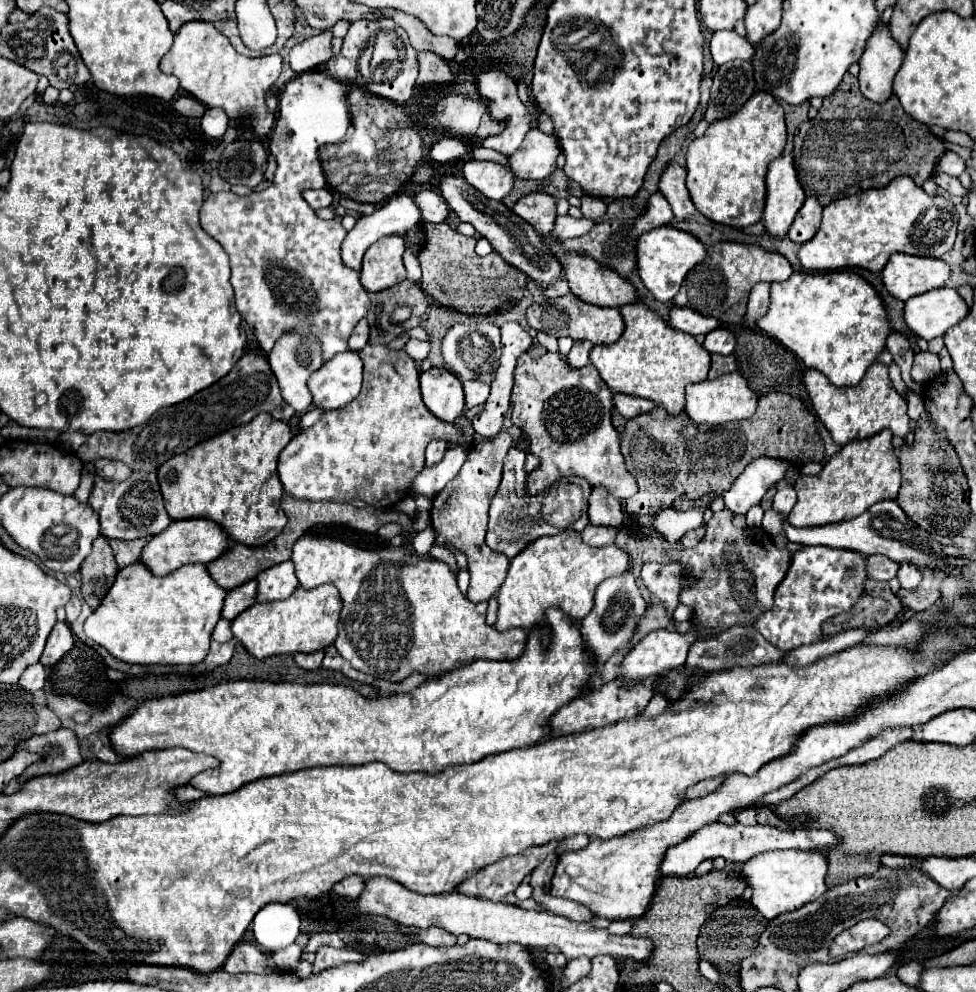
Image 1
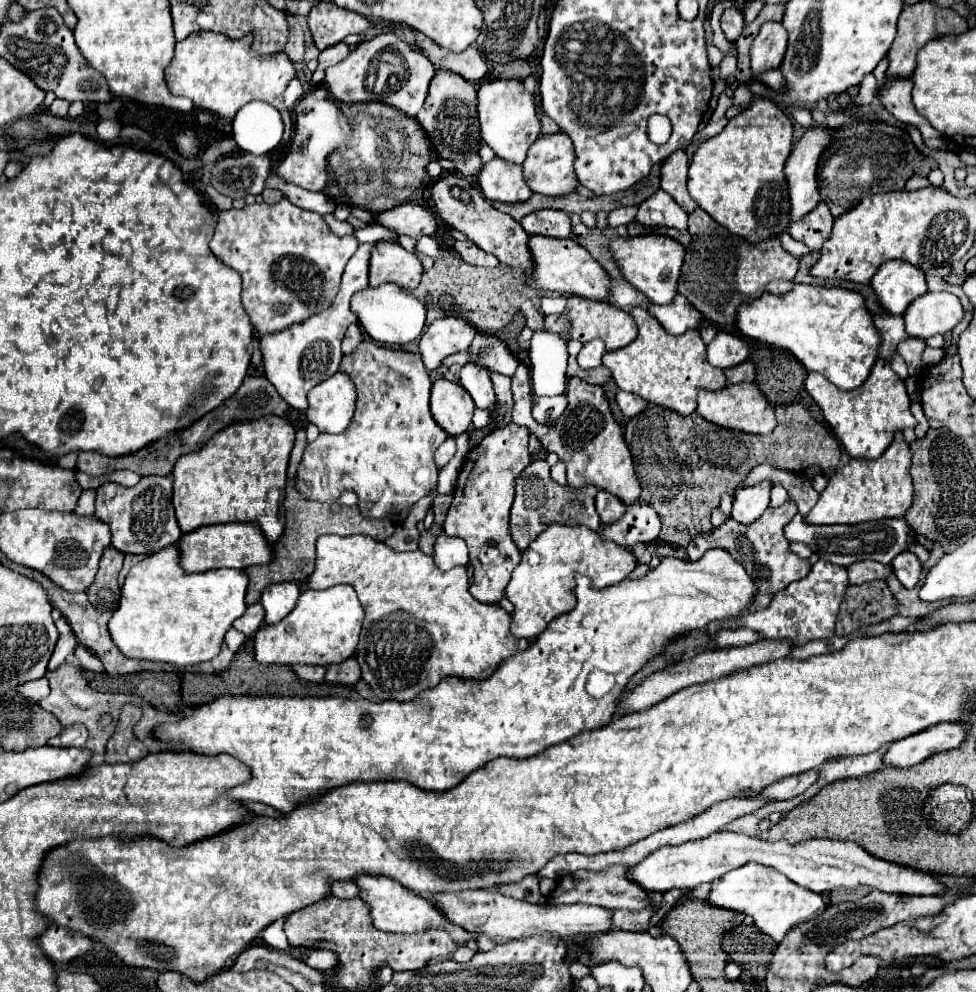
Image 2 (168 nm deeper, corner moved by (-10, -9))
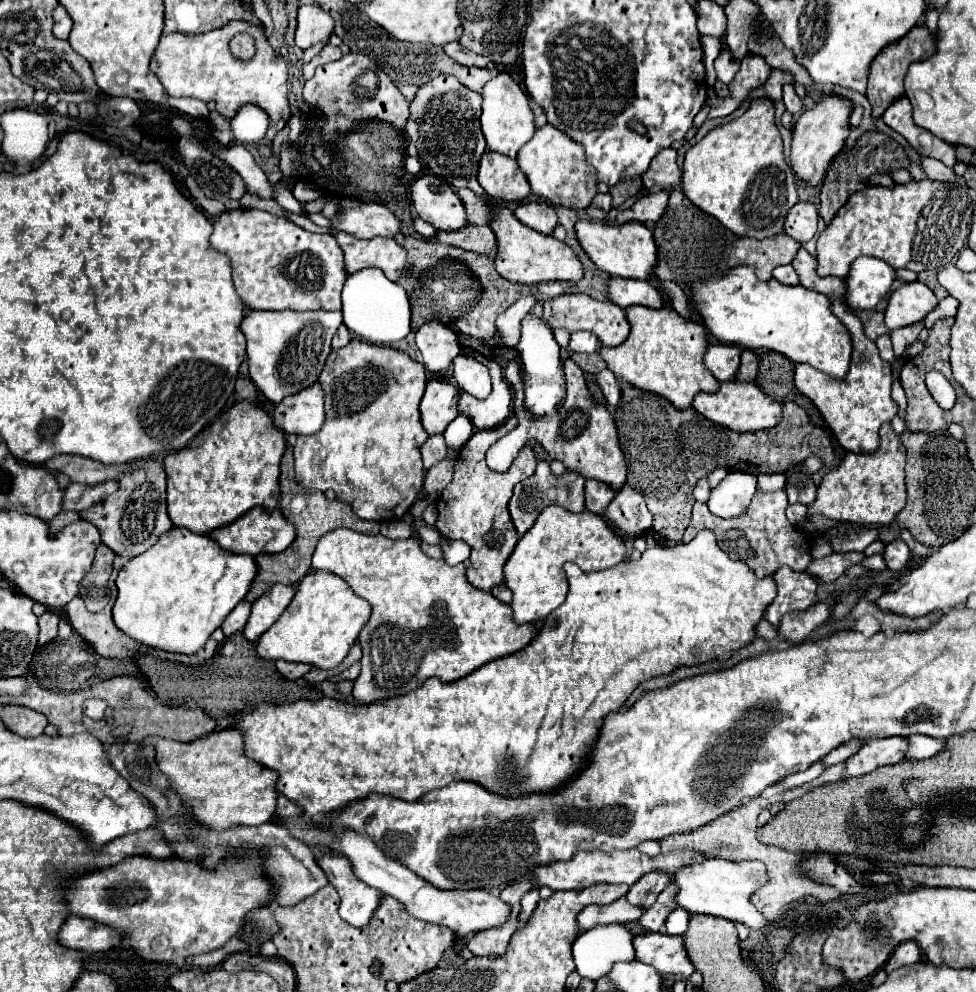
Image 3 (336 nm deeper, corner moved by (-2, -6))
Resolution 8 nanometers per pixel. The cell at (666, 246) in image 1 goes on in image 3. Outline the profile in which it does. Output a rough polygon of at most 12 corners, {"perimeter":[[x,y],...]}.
{"perimeter":[[579,220],[575,236],[609,276],[647,280],[653,232]]}

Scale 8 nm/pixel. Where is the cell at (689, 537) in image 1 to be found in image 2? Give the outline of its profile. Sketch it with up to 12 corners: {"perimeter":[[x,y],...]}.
{"perimeter":[[657,405],[625,425],[659,539],[711,533],[721,495],[759,463],[839,465],[803,405],[771,435]]}

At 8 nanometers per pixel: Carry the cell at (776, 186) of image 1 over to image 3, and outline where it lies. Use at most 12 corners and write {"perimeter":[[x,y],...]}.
{"perimeter":[[829,94],[795,122],[791,168],[817,186],[849,138],[853,102]]}

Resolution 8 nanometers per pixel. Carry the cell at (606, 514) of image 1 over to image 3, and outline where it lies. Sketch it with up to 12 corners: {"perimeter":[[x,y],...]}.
{"perimeter":[[585,480],[585,508],[603,514],[615,490]]}

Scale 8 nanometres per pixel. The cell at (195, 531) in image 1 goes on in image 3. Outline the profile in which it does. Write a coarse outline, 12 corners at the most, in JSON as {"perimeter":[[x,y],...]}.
{"perimeter":[[251,508],[211,538],[235,554],[277,554],[295,540],[279,508]]}

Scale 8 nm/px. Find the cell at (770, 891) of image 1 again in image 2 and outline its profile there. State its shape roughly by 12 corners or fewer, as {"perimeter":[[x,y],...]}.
{"perimeter":[[747,863],[707,901],[783,941],[827,907],[779,871]]}

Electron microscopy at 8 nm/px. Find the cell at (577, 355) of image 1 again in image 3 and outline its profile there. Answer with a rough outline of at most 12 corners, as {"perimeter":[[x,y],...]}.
{"perimeter":[[573,332],[571,352],[593,354],[601,342],[591,332]]}

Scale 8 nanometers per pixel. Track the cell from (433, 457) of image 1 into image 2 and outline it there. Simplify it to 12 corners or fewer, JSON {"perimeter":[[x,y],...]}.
{"perimeter":[[447,437],[435,451],[435,465],[443,469],[455,455],[455,439]]}

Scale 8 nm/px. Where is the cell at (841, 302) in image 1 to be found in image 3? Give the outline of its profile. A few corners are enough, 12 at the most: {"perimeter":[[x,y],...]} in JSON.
{"perimeter":[[753,266],[695,282],[723,344],[843,378],[851,334],[829,298]]}

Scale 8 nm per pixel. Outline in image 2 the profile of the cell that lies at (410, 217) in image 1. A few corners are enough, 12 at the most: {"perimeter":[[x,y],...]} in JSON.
{"perimeter":[[375,243],[349,259],[331,309],[261,339],[265,377],[299,411],[339,371]]}

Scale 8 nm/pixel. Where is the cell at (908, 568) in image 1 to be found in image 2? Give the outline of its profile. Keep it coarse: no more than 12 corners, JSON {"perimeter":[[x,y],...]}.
{"perimeter":[[911,551],[897,555],[891,567],[905,589],[919,583],[923,567]]}

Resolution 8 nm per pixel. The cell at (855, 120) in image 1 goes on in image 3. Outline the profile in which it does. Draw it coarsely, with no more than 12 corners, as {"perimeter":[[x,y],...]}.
{"perimeter":[[865,134],[831,162],[819,214],[829,224],[875,172],[907,168],[903,148]]}

